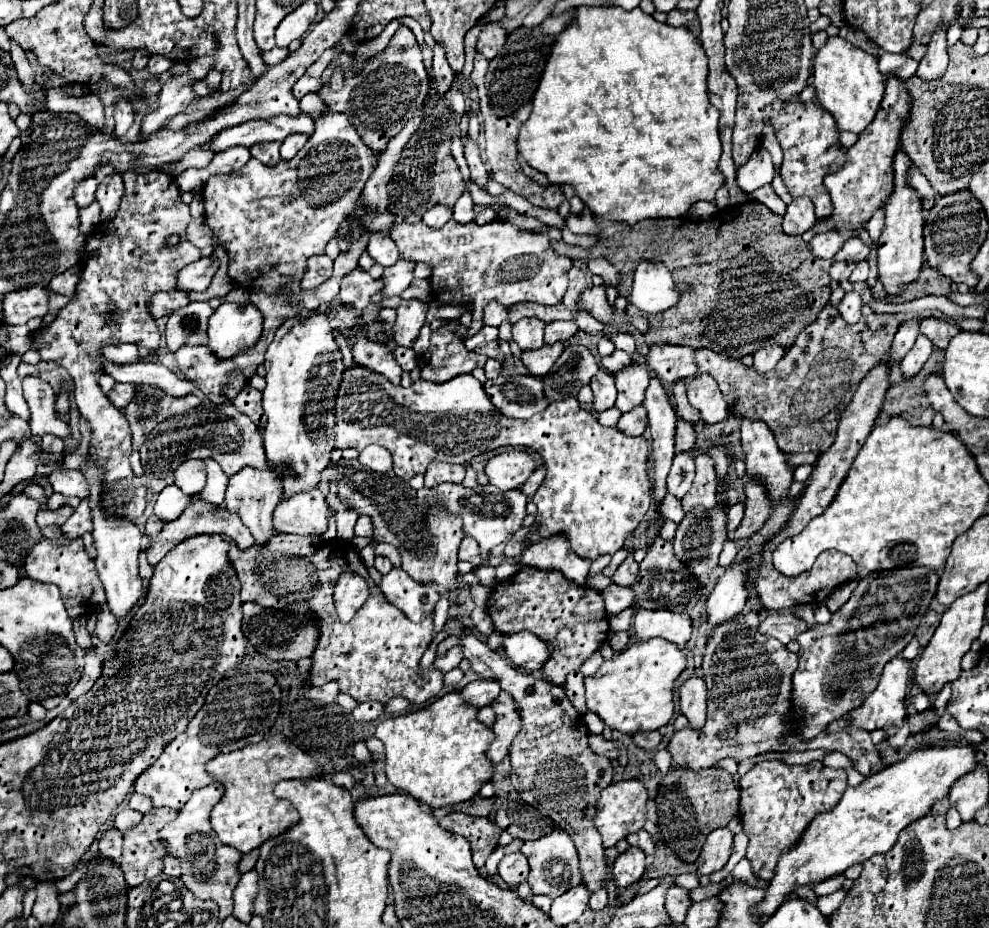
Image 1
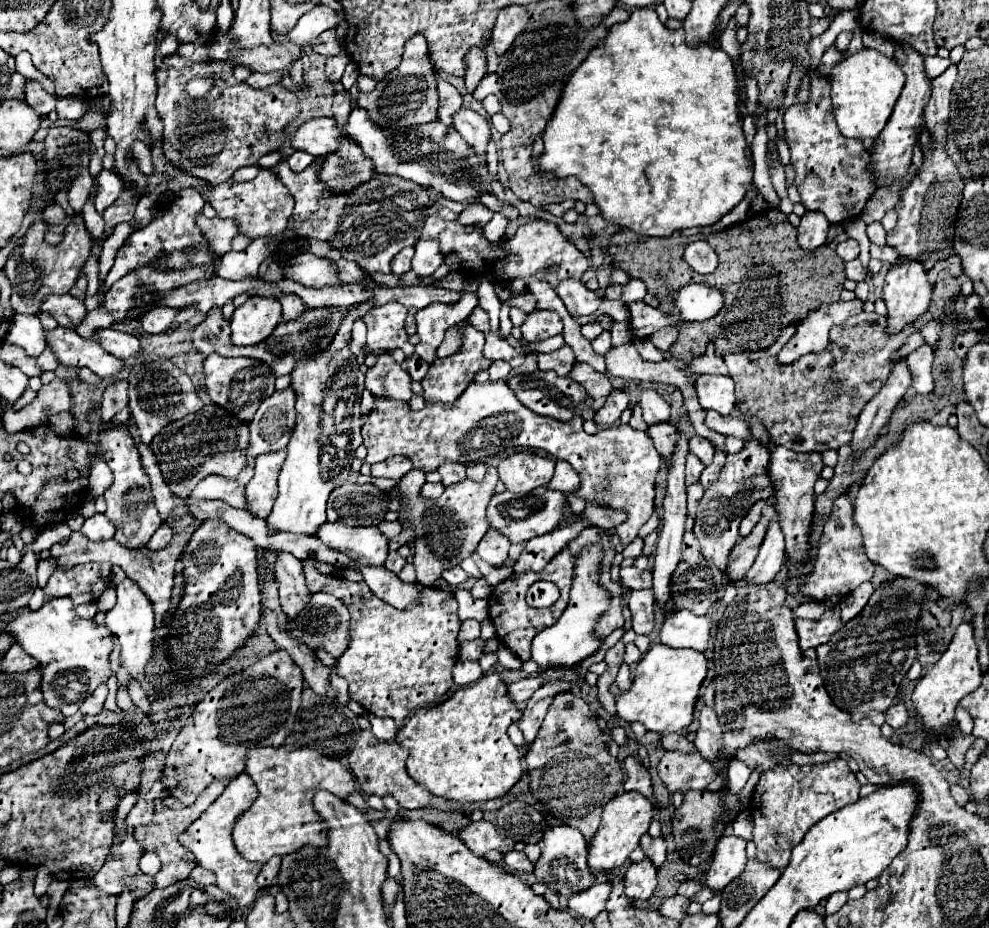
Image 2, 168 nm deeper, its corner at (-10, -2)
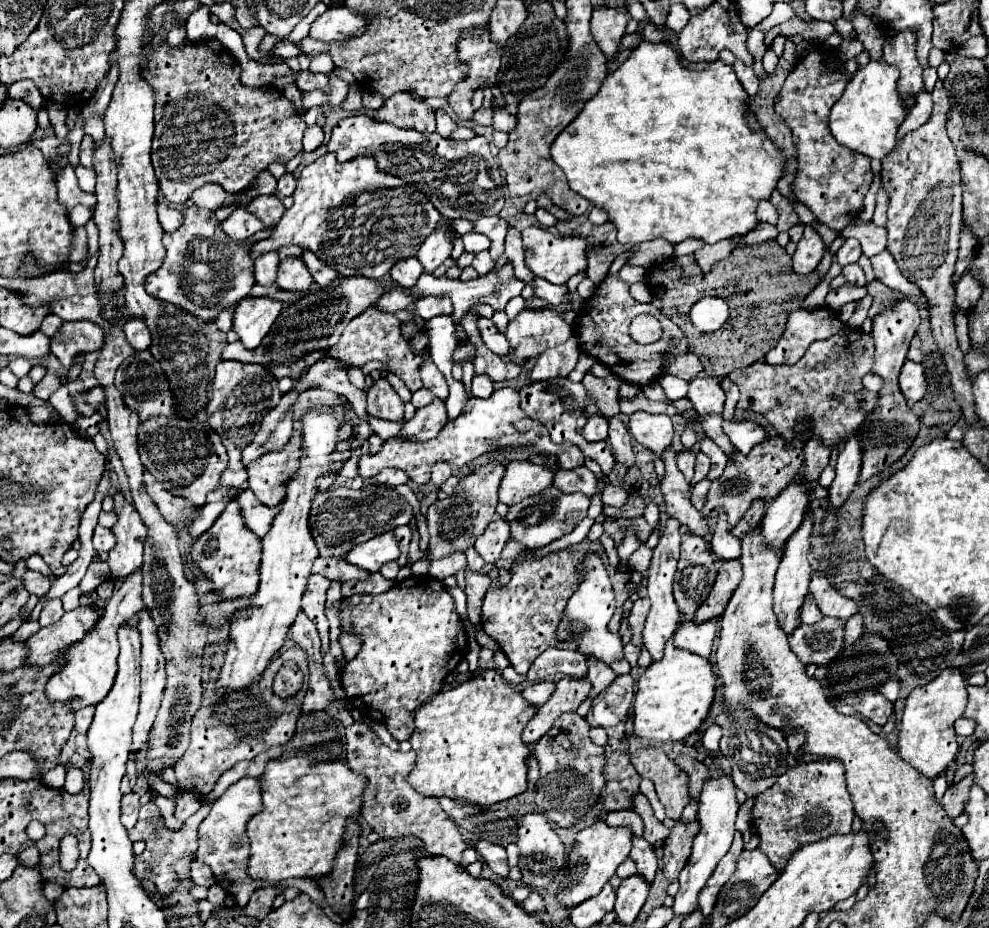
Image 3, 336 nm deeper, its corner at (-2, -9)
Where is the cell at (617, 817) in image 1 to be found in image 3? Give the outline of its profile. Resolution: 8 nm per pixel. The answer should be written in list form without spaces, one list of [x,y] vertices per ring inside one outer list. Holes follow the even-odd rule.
[[[604,820],[594,822],[592,826],[578,832],[572,850],[568,852],[568,862],[564,870],[564,878],[560,880],[558,900],[562,906],[572,908],[592,896],[596,896],[602,886],[616,874],[616,868],[628,860],[632,848],[632,830],[628,826],[608,826]]]

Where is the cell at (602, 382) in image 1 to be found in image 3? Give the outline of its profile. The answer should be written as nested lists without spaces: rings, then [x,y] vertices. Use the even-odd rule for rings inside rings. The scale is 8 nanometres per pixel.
[[[594,414],[588,418],[584,430],[582,430],[582,436],[588,440],[588,442],[598,442],[598,440],[606,440],[608,436],[608,418],[600,416],[600,414]]]

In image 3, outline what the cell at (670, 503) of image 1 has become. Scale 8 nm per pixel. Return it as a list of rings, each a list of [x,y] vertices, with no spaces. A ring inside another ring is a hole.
[[[700,480],[696,486],[692,486],[692,506],[696,506],[698,510],[704,506],[704,500],[706,500],[706,492],[710,488],[710,480]]]

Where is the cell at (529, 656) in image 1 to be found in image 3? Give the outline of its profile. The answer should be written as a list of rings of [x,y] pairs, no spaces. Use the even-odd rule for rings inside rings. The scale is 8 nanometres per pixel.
[[[588,552],[578,568],[578,586],[570,600],[564,606],[562,620],[556,628],[556,640],[558,642],[572,642],[576,644],[576,650],[586,658],[596,658],[600,662],[612,664],[614,660],[622,658],[622,640],[620,634],[612,634],[606,626],[614,614],[614,592],[612,582],[608,578],[608,572],[602,564],[602,558],[596,552]],[[574,624],[582,624],[582,632],[572,632]]]

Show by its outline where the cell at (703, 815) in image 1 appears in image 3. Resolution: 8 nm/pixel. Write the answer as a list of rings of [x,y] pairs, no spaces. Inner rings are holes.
[[[698,820],[694,822],[676,822],[676,826],[672,828],[670,836],[664,840],[664,874],[670,880],[678,880],[678,874],[682,872],[682,868],[686,866],[690,852],[692,852],[692,842],[694,836],[698,834],[700,826]]]

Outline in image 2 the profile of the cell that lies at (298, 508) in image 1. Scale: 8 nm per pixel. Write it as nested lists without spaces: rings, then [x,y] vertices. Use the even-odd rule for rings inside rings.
[[[326,523],[316,535],[322,543],[336,547],[358,563],[384,565],[388,555],[388,539],[378,527],[344,527],[342,523]]]

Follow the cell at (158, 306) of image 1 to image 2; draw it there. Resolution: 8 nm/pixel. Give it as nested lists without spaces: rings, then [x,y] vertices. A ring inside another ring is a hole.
[[[152,307],[152,311],[146,311],[140,317],[140,325],[144,333],[150,333],[150,335],[164,333],[172,325],[176,313],[178,311],[168,311],[168,307]]]

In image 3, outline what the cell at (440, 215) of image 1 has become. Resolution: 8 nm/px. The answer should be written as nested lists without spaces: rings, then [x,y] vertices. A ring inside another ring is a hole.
[[[488,216],[488,218],[480,218],[474,222],[474,232],[488,236],[492,242],[490,252],[494,256],[494,262],[498,262],[498,258],[504,254],[506,228],[508,228],[508,220],[500,218],[500,216]]]

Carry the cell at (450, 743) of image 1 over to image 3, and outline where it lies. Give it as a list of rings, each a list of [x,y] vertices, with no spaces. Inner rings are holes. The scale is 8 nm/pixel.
[[[494,668],[484,670],[482,676],[470,678],[448,692],[436,694],[436,698],[416,710],[416,728],[410,736],[412,750],[416,750],[416,766],[412,768],[412,774],[408,774],[408,782],[424,796],[448,796],[452,800],[464,800],[476,806],[492,806],[524,792],[528,788],[526,758],[530,756],[530,750],[522,742],[520,734],[534,712],[536,708],[524,702],[520,692],[510,688]]]

